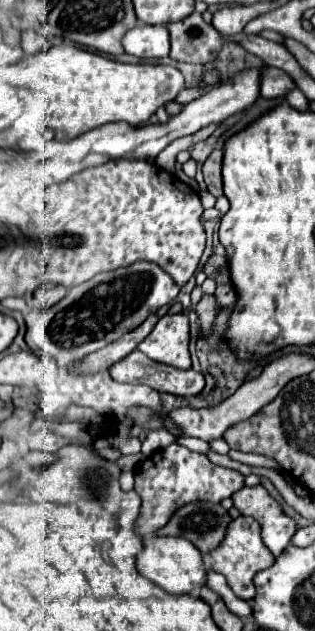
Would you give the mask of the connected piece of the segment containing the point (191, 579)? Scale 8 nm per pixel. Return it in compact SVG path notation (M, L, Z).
M146 537L144 549L136 557L136 567L142 577L150 579L154 585L166 593L196 593L206 585L206 567L202 555L194 545L182 537Z

